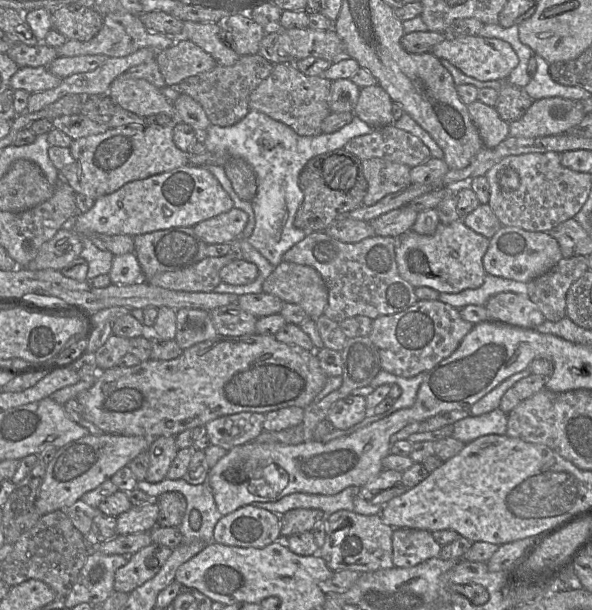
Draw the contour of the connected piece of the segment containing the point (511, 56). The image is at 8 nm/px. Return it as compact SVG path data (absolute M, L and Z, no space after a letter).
M479 35L445 38L433 47L431 53L439 59L448 60L465 75L479 81L507 81L511 71L519 63L518 55L508 42Z

